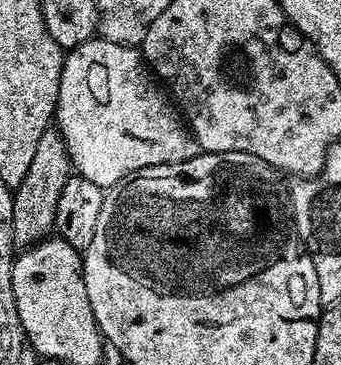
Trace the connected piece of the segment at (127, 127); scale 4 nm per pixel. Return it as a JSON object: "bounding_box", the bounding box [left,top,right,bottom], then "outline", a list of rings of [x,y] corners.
{"bounding_box":[56,39,200,187],"outline":[[[101,39],[85,41],[65,54],[60,75],[56,129],[62,134],[66,153],[70,156],[71,166],[77,176],[103,187],[112,186],[144,167],[192,159],[200,151],[198,140],[144,64],[141,52],[133,45]]]}

